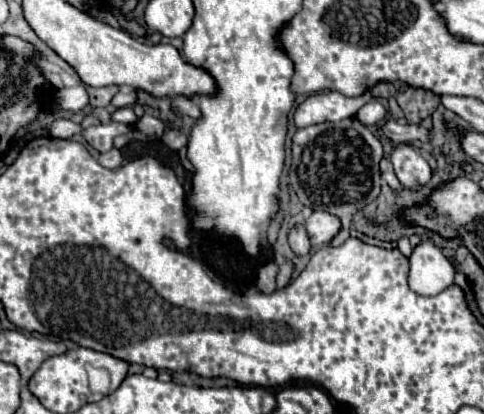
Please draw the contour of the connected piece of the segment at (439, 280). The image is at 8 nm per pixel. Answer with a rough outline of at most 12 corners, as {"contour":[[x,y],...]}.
{"contour":[[430,241],[408,261],[408,287],[438,295],[454,283],[452,263]]}

